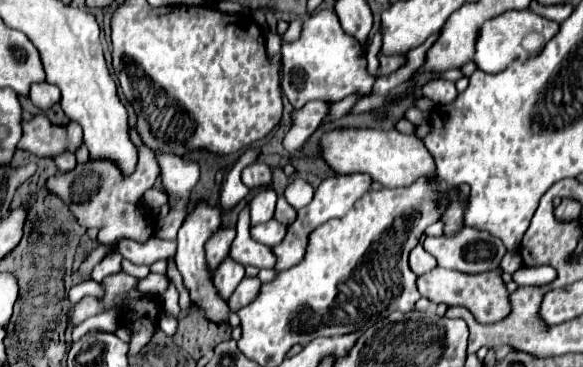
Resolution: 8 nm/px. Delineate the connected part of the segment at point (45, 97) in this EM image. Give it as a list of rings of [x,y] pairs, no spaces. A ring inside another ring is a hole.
[[[41,81],[41,83],[33,83],[31,85],[29,97],[31,97],[31,101],[33,101],[35,107],[49,109],[49,107],[53,107],[59,101],[61,93],[59,93],[59,87],[57,85],[47,83],[47,81]]]

